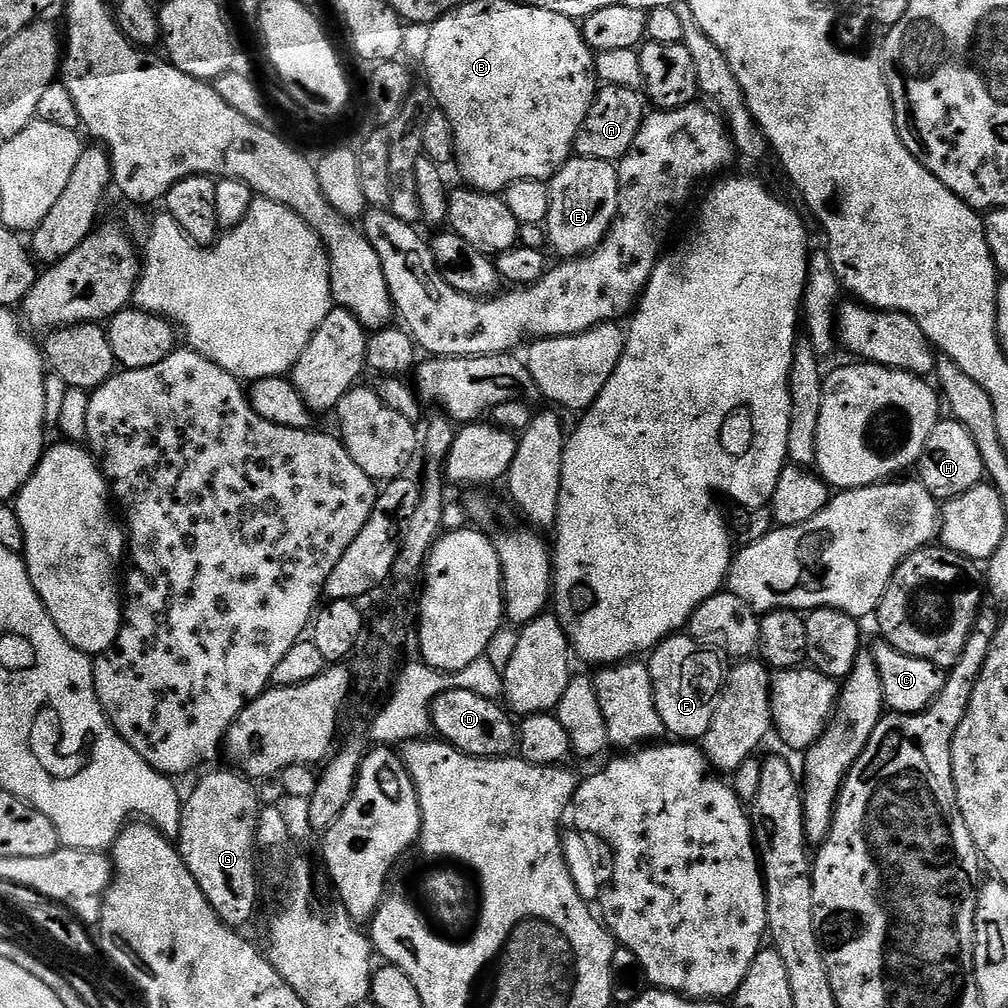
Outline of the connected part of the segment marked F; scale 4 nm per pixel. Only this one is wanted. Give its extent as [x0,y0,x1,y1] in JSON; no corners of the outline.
[647,634,726,742]

